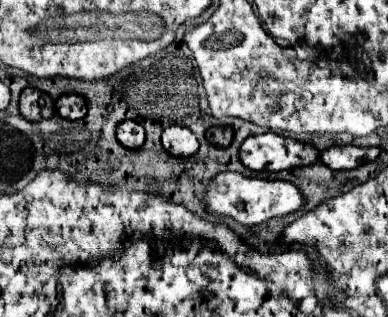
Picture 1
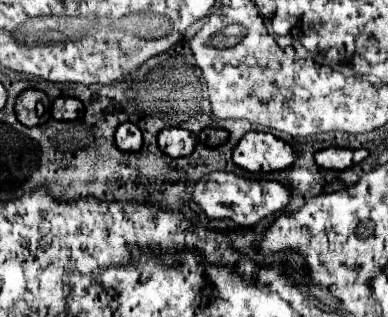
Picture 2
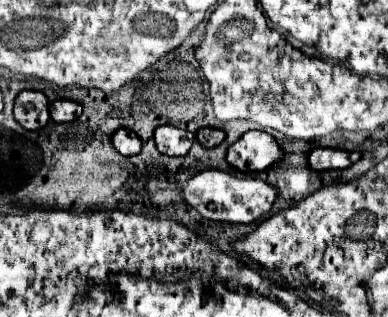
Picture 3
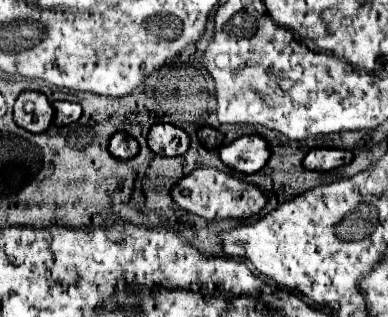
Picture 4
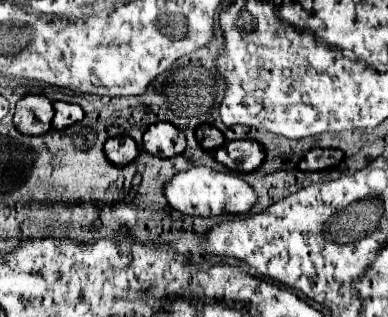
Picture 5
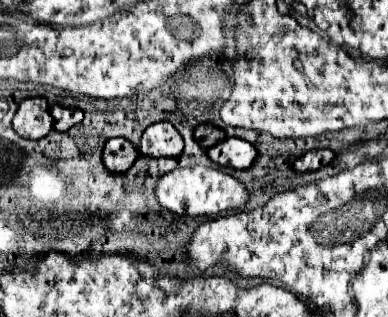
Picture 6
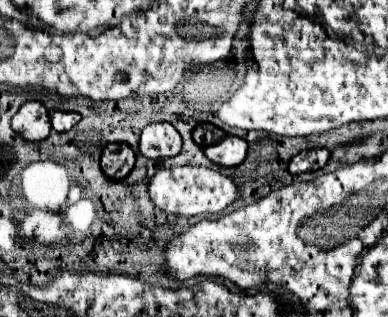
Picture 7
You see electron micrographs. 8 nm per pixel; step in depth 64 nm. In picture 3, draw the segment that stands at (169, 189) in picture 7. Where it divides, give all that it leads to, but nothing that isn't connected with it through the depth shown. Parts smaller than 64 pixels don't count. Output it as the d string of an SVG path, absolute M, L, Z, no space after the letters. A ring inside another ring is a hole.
M204 170L196 174L184 186L184 200L194 206L204 218L218 220L218 222L232 222L232 224L250 224L270 212L272 204L276 202L278 190L258 178L236 178L234 174L222 170Z

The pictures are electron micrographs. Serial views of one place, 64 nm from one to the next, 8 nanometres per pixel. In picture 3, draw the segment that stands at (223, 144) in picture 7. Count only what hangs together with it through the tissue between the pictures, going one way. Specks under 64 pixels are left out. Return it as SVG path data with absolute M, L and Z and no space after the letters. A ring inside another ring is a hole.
M246 132L228 148L228 162L240 172L262 172L284 158L284 150L266 132Z

